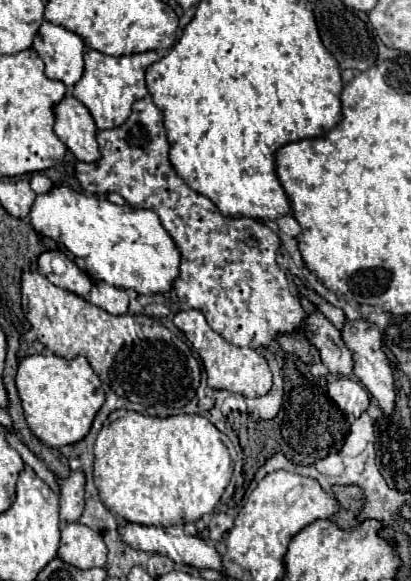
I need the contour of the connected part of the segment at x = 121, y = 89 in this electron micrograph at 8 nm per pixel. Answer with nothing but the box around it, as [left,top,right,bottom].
[73,50,159,130]

